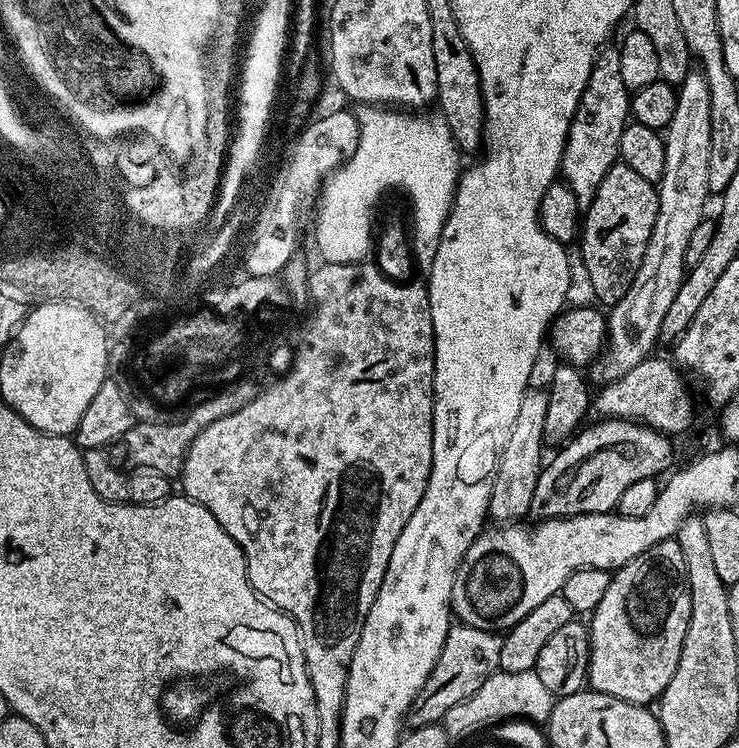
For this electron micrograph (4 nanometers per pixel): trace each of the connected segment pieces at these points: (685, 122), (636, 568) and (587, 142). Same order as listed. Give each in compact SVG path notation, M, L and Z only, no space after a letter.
M689 71L688 77L678 85L674 118L668 123L664 145L666 170L662 170L658 185L658 218L654 218L650 242L630 290L607 313L610 343L590 368L591 379L596 379L600 386L622 378L622 374L630 374L634 366L655 353L652 351L660 340L662 318L666 318L666 310L670 310L686 275L686 246L698 222L706 219L704 207L710 199L710 86L706 86L703 72Z
M676 539L663 540L650 550L612 572L612 581L602 602L590 614L588 624L588 679L591 691L610 694L626 702L645 706L659 701L678 667L687 627L690 626L691 594L686 563Z
M605 46L596 54L596 61L590 70L586 90L578 102L578 110L572 115L570 130L560 163L559 175L574 192L577 202L586 206L594 198L606 170L620 160L622 130L630 122L630 89L622 82L620 50L616 46Z

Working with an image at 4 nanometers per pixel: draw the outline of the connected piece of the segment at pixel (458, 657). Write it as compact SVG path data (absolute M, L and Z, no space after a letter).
M459 622L453 623L430 678L426 678L422 690L418 690L414 702L408 708L407 727L414 729L441 723L444 715L458 706L458 702L466 702L466 698L470 698L470 694L474 694L474 690L478 690L478 686L482 686L482 682L486 682L486 678L490 678L499 669L503 641L503 635L478 630Z

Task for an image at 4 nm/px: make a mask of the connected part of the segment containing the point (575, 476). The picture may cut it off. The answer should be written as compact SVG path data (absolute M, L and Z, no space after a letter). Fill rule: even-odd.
M604 418L596 423L600 424L589 423L581 427L580 431L561 447L564 449L553 460L551 457L540 469L531 511L537 521L561 520L567 516L613 511L619 505L622 493L629 486L634 486L634 482L656 480L673 467L672 444L668 441L671 439L665 433L649 428L646 424L637 424L634 420Z

